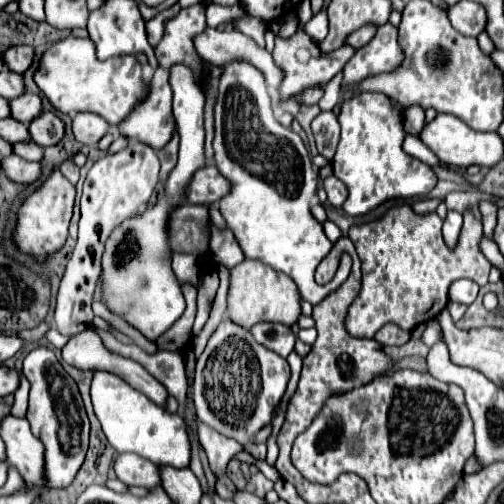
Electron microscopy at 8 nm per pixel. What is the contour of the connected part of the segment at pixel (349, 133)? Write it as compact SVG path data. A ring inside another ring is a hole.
M363 92L351 100L345 100L339 112L339 124L340 139L331 164L333 174L349 188L349 198L343 204L343 210L349 216L365 216L393 198L425 196L437 186L437 176L431 166L405 154L403 114L391 104L387 96ZM357 154L363 154L363 164L355 162Z

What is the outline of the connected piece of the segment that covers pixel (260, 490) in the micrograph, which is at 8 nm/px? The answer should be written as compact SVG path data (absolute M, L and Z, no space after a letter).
M260 471L252 475L245 490L256 494L258 497L265 497L266 493L273 489L274 483L267 479Z

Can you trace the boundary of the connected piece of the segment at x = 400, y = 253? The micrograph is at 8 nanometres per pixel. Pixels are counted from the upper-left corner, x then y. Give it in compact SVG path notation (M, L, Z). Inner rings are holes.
M409 204L391 208L377 222L353 226L349 238L361 258L363 288L347 312L347 332L359 338L373 338L387 322L403 330L413 330L417 324L433 320L447 306L451 282L471 278L479 286L485 286L491 264L479 250L481 236L481 220L475 220L473 214L465 214L463 232L453 252L443 242L441 218L437 212L417 214ZM371 328L375 328L375 332L371 332Z

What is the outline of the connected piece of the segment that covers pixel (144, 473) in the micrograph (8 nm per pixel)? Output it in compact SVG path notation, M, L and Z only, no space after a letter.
M119 454L115 458L113 468L119 480L125 482L127 486L145 486L145 488L161 486L161 466L143 460L141 456Z

